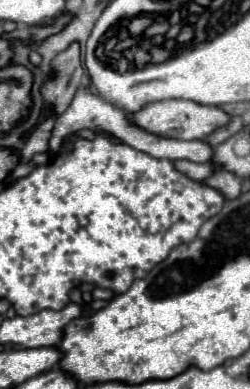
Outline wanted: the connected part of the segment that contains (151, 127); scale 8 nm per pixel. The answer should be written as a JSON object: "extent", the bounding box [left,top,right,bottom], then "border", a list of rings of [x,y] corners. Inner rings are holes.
{"extent":[131,101,231,139],"border":[[[157,101],[149,103],[149,107],[143,107],[137,111],[137,115],[131,115],[131,119],[143,127],[149,133],[157,133],[163,137],[173,137],[173,139],[205,139],[209,137],[215,129],[225,127],[231,117],[221,109],[221,107],[209,107],[209,105],[199,105],[193,101]]]}

